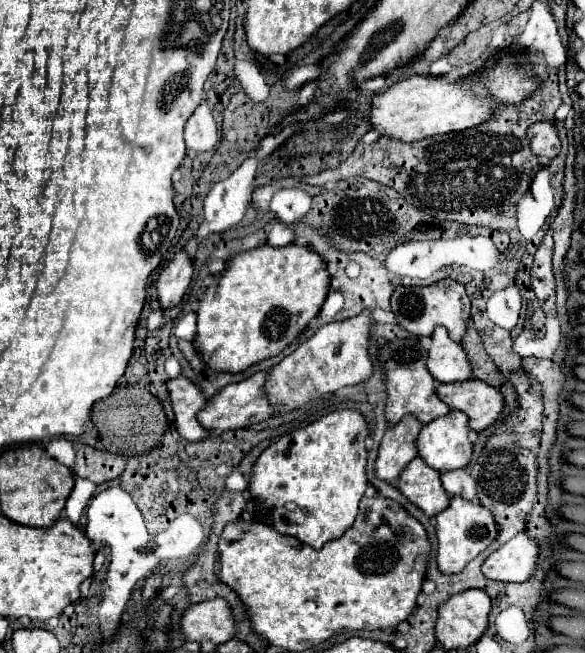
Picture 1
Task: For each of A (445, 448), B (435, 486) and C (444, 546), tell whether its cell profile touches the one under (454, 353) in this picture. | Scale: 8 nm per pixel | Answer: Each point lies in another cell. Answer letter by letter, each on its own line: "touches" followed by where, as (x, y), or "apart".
A: apart
B: apart
C: apart

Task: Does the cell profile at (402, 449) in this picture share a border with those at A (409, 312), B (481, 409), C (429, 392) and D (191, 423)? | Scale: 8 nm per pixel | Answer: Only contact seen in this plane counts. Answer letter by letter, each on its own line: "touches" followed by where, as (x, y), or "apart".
A: apart
B: apart
C: touches (409, 414)
D: apart

